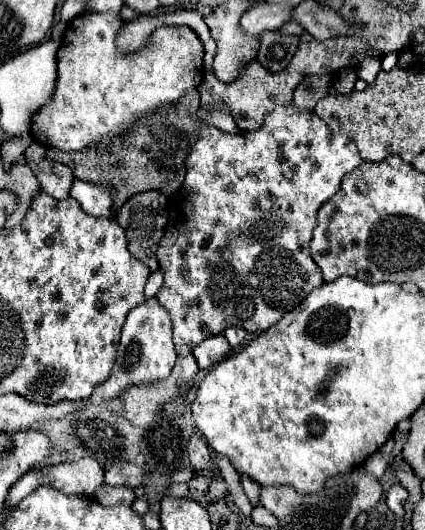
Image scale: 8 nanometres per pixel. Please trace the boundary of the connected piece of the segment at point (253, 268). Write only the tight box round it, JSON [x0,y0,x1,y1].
[157,105,363,355]

